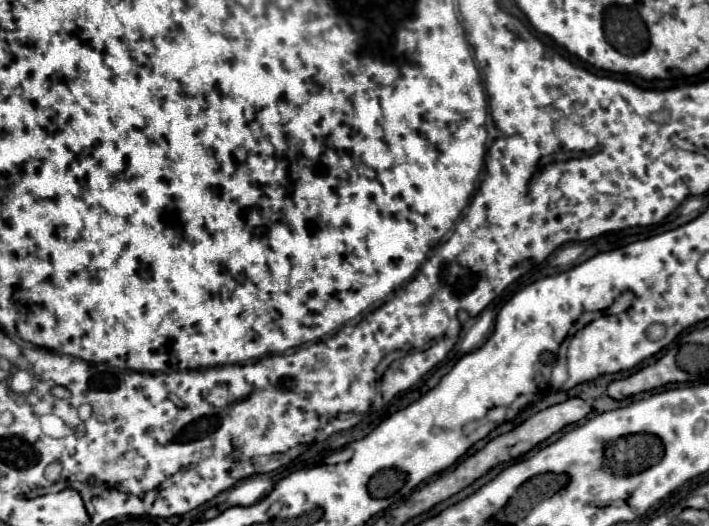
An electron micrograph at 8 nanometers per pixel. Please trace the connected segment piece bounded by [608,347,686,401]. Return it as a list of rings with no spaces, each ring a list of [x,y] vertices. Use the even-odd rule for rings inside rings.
[[[668,349],[654,365],[640,369],[638,373],[614,381],[608,387],[608,397],[622,401],[626,397],[664,387],[668,383],[686,383],[686,373],[676,365],[676,349]]]

